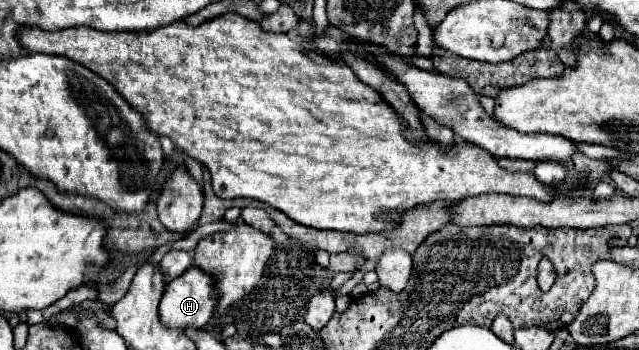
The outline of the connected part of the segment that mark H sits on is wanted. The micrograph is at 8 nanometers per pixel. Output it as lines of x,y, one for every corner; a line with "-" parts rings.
188,268
182,276
172,280
166,286
166,292
160,300
160,322
170,330
186,332
190,328
204,328
212,318
212,310
216,306
216,290
212,290
212,280
196,268

